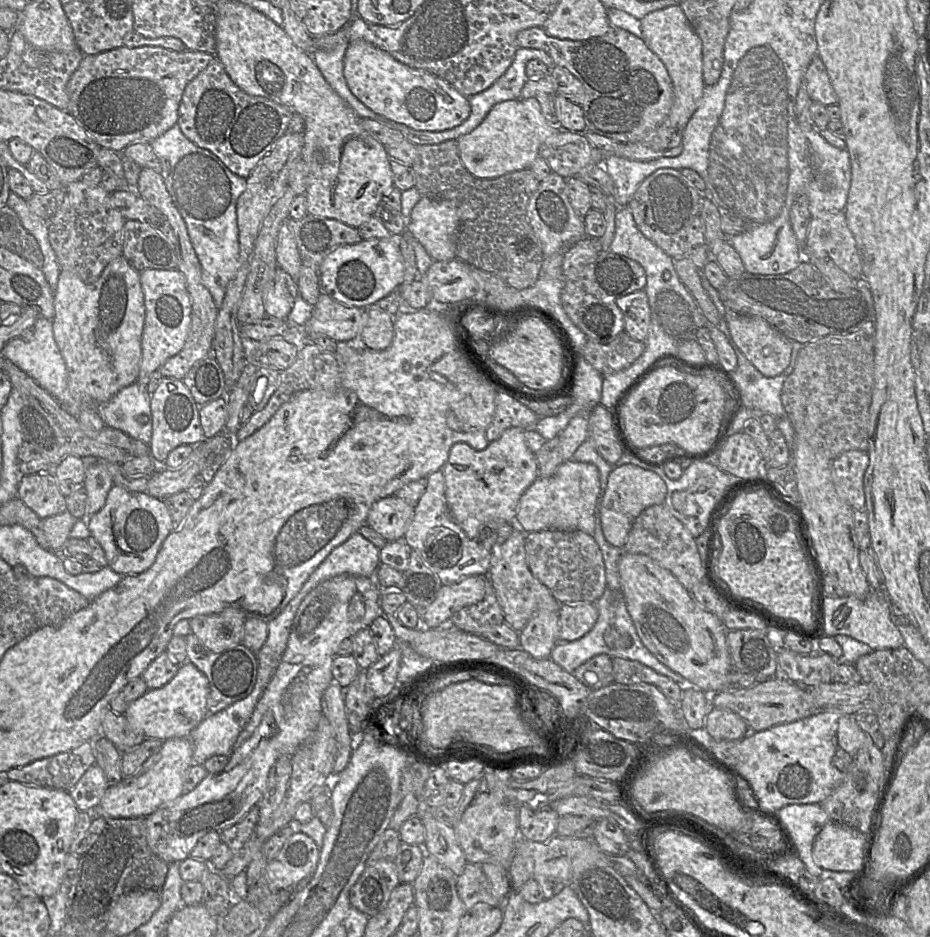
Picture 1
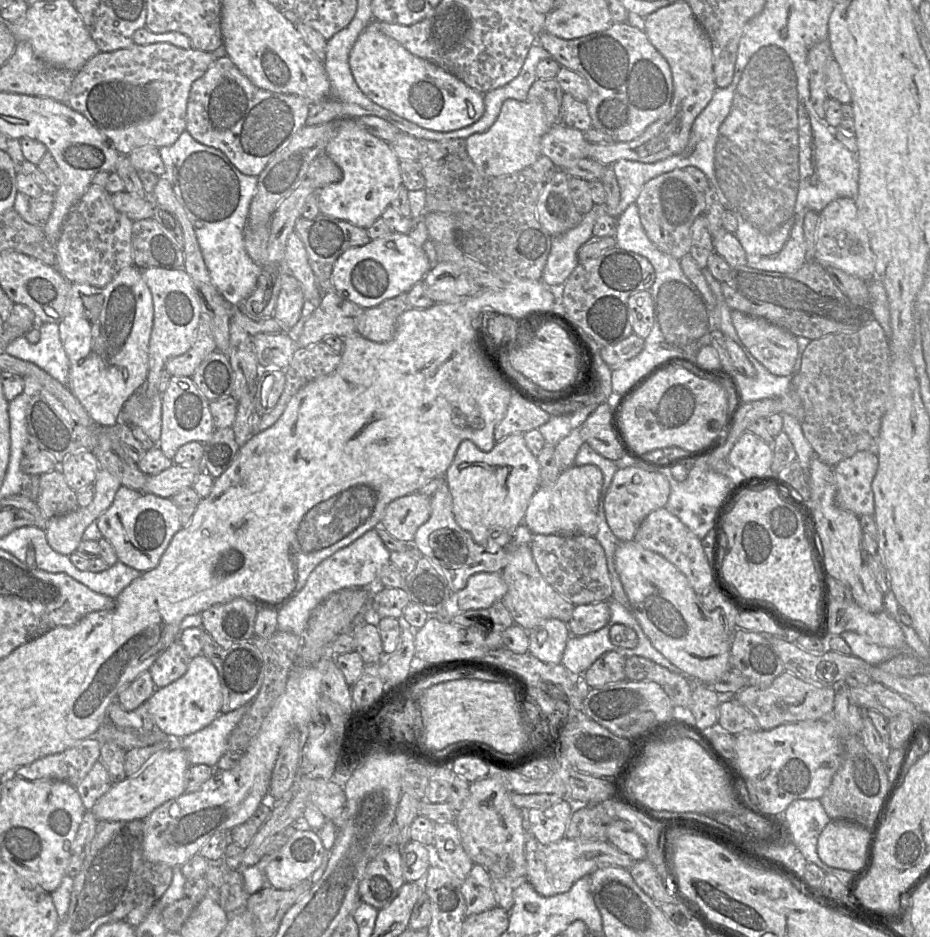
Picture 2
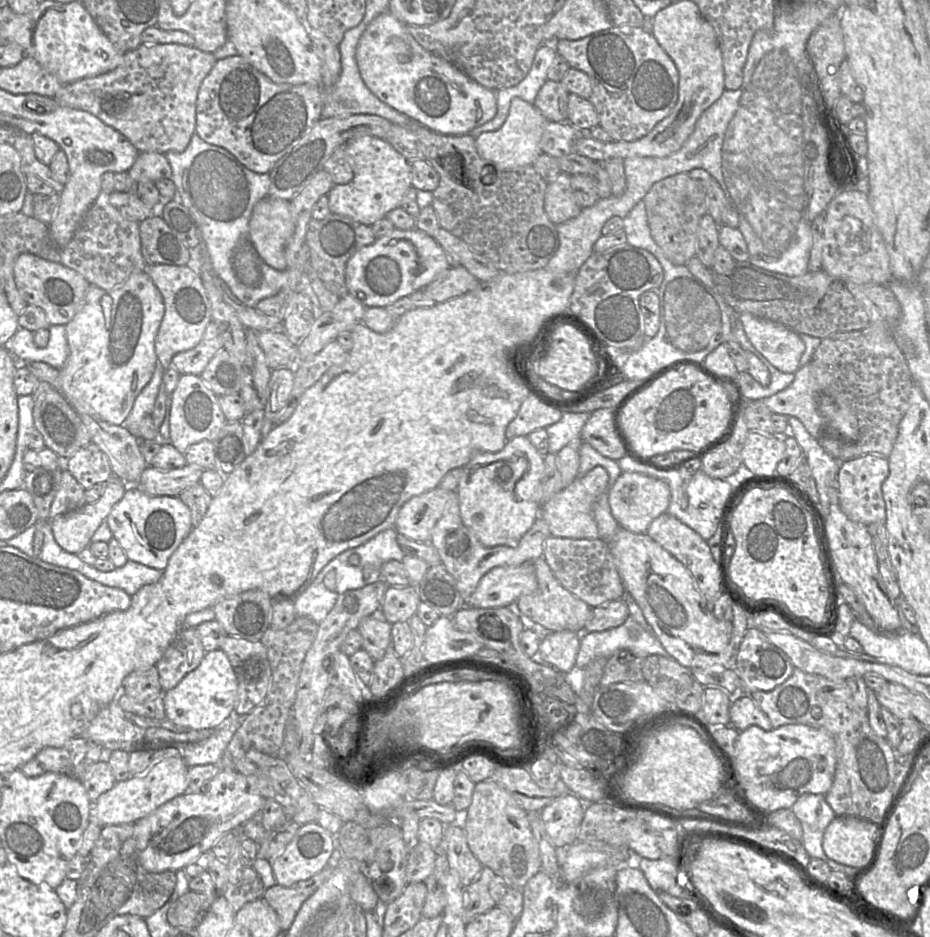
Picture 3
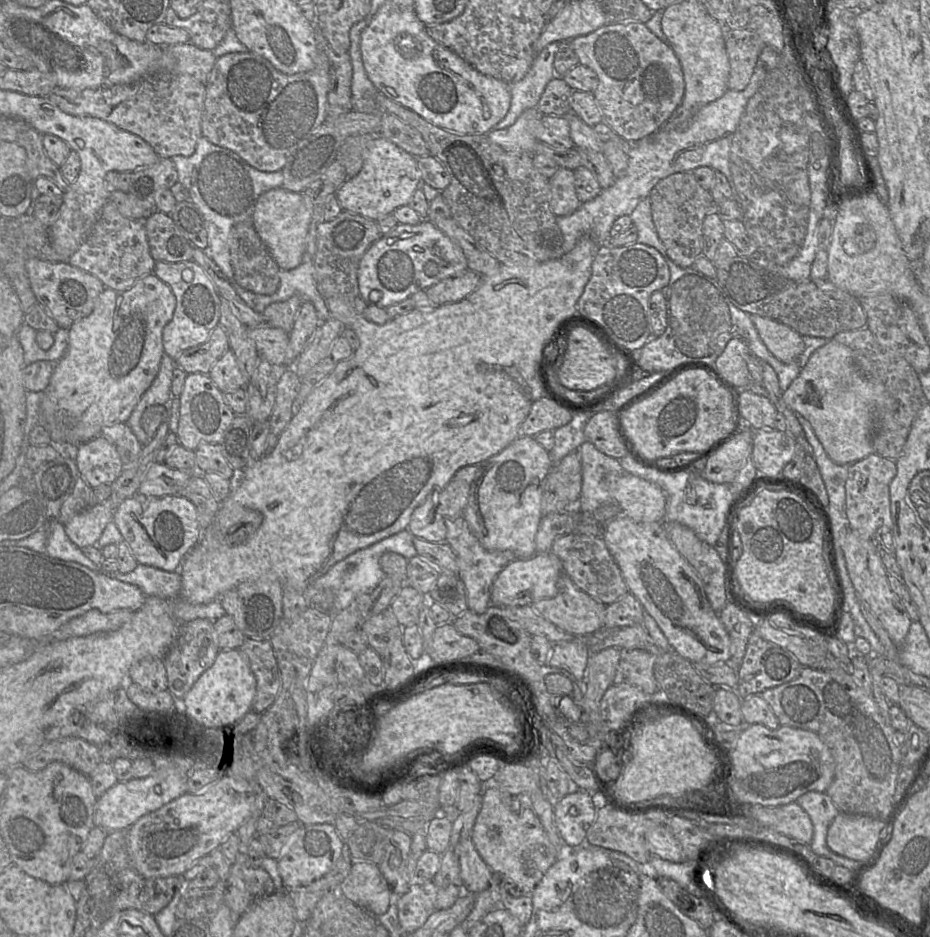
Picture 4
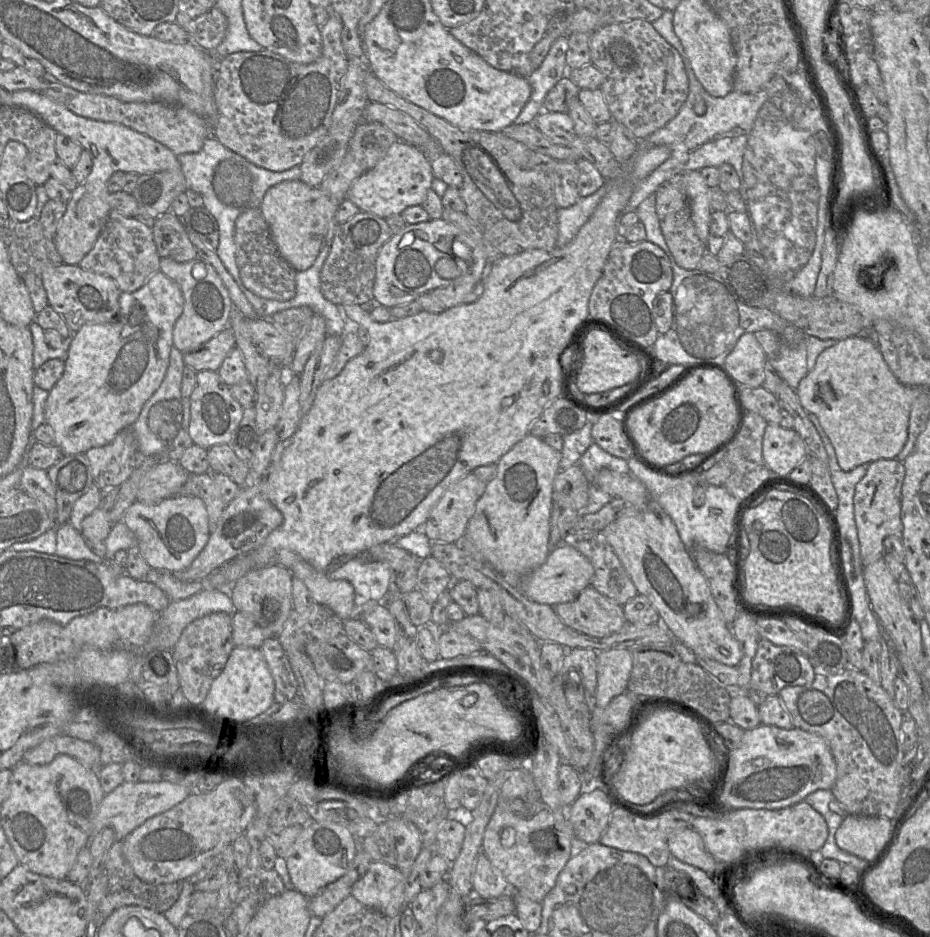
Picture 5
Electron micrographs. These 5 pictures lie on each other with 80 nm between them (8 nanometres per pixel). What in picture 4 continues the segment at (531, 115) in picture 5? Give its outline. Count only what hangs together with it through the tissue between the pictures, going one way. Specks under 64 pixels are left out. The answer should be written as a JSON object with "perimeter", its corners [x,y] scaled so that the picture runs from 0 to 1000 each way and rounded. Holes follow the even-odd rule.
{"perimeter":[[[602,46],[589,47],[574,63],[565,82],[548,90],[549,111],[544,124],[531,134],[538,139],[549,134],[566,116],[577,115],[588,90],[597,83],[596,63]]]}

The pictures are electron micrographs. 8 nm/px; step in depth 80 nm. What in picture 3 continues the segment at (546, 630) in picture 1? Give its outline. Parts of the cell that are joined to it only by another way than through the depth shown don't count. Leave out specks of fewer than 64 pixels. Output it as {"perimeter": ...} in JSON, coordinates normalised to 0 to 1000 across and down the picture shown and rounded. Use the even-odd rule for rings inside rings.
{"perimeter":[[[610,672],[591,674],[582,681],[576,699],[570,702],[591,710],[605,718],[611,718],[618,711],[623,691],[622,676]]]}

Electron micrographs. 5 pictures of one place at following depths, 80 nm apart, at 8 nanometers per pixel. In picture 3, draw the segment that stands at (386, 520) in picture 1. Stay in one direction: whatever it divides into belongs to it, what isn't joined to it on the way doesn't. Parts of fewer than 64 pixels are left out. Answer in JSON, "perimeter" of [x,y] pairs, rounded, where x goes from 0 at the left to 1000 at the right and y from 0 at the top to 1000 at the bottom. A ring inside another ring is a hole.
{"perimeter":[[[468,521],[443,530],[430,543],[424,559],[428,570],[433,571],[448,578],[461,578],[463,569],[470,556],[475,552],[480,538],[484,534],[485,526],[489,523],[477,523]]]}

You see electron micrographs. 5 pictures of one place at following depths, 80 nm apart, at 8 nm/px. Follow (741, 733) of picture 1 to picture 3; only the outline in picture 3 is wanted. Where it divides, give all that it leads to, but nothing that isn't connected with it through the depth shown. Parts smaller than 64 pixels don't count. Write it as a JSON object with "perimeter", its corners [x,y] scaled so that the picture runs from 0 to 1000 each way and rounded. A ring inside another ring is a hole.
{"perimeter":[[[799,742],[784,753],[785,774],[800,780],[806,775],[815,775],[823,780],[832,778],[827,766],[818,759],[805,742]]]}

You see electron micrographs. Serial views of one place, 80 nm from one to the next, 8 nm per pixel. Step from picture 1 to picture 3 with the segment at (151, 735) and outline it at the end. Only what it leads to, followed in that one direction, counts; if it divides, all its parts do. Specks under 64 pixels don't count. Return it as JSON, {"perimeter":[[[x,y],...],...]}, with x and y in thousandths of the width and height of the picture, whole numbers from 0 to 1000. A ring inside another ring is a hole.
{"perimeter":[[[235,693],[222,696],[211,714],[202,718],[186,735],[175,740],[177,766],[197,778],[232,778],[251,761],[255,736],[255,724],[241,695]]]}

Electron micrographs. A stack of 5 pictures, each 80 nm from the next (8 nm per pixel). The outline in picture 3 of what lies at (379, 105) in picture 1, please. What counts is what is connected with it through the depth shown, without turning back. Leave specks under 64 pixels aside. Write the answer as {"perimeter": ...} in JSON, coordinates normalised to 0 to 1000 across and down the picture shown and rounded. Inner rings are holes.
{"perimeter":[[[416,11],[389,35],[383,66],[389,85],[405,105],[465,140],[500,144],[534,121],[533,97],[519,93],[484,66],[457,53],[439,34],[438,27]]]}

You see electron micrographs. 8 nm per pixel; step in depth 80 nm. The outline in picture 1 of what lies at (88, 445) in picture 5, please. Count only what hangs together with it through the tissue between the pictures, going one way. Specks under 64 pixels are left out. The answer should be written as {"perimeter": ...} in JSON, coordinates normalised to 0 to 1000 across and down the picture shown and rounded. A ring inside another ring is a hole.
{"perimeter":[[[131,273],[119,279],[99,303],[66,288],[58,330],[57,359],[72,393],[73,416],[88,433],[81,445],[90,456],[108,459],[113,454],[102,432],[115,429],[148,403],[157,333],[151,290]]]}

